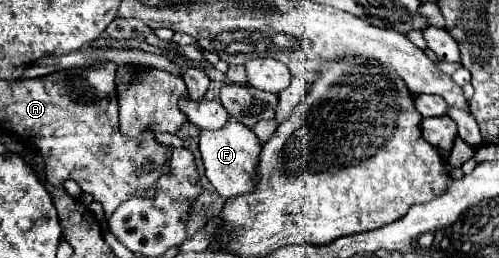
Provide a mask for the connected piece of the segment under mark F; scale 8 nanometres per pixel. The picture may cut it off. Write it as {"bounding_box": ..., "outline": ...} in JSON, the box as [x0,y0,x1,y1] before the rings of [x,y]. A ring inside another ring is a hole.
{"bounding_box":[200,119,262,199],"outline":[[[230,119],[230,123],[222,127],[222,131],[200,131],[200,153],[202,153],[206,177],[224,199],[246,195],[256,189],[258,183],[256,167],[258,167],[260,147],[262,145],[258,137],[248,127],[234,123],[234,119]]]}

